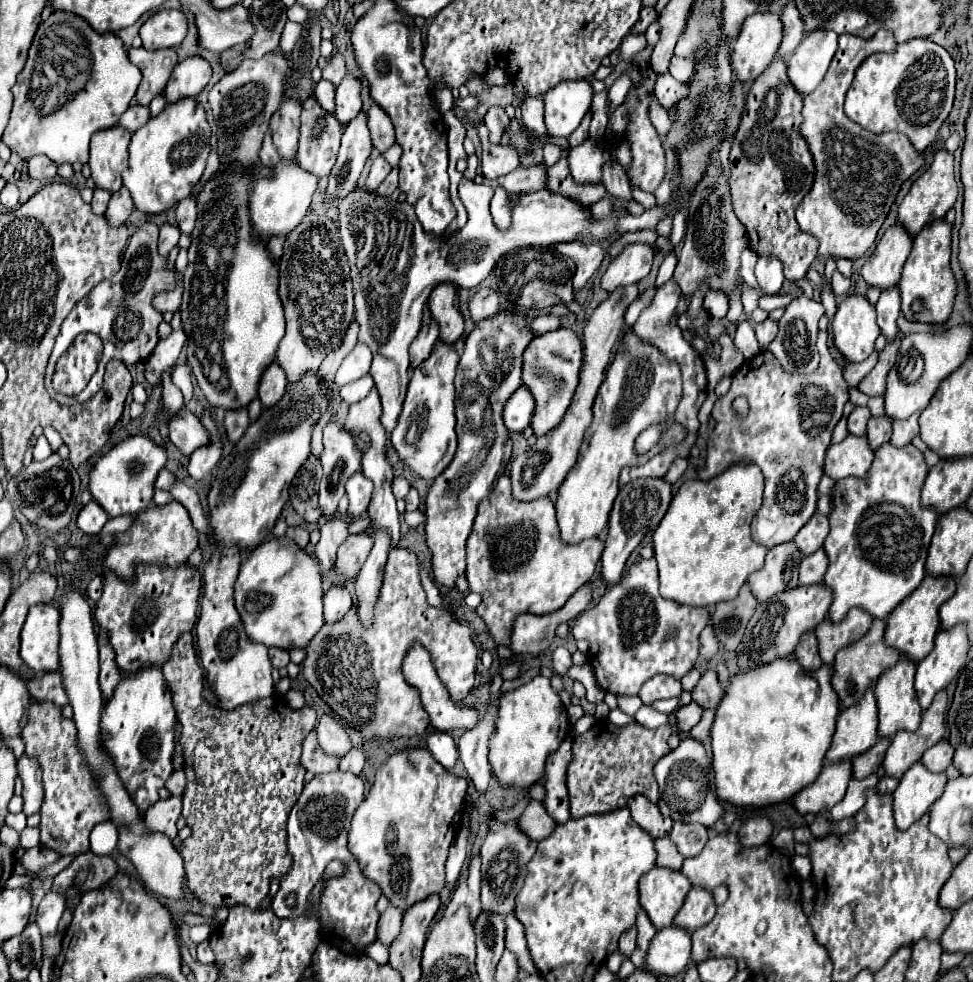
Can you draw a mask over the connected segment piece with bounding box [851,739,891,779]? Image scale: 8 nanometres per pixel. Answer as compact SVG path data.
M879 739L871 749L867 749L863 755L857 755L855 759L851 759L853 765L853 777L855 779L865 779L871 773L875 773L879 769L879 765L883 763L885 751L889 747L889 739Z

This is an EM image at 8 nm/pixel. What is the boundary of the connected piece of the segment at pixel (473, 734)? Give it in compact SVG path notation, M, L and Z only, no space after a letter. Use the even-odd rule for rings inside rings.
M493 677L491 705L489 705L487 715L479 721L477 727L473 727L469 733L465 733L459 739L459 757L465 763L465 769L479 793L487 791L487 785L493 775L489 761L487 761L487 741L489 741L489 735L493 733L493 723L497 717L497 699L499 699L501 683L503 683L501 677Z

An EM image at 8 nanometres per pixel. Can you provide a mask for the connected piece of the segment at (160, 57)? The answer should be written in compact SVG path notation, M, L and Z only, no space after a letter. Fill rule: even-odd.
M129 47L127 53L131 63L135 63L143 73L135 97L139 105L149 105L155 95L163 93L167 79L171 77L171 71L175 67L175 49L147 51L145 47Z

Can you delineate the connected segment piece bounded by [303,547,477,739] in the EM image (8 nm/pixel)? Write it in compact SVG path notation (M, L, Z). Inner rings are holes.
M403 547L389 553L389 561L385 567L385 581L381 587L379 603L375 605L375 625L371 629L363 629L359 623L359 615L355 607L347 613L347 619L339 623L325 623L321 631L313 637L313 643L305 649L307 657L303 661L303 675L305 679L317 689L317 693L325 699L325 703L345 721L353 723L361 733L371 737L413 737L427 729L429 715L421 705L419 691L405 683L401 675L401 661L407 647L413 641L423 641L425 647L431 651L431 659L437 667L437 673L445 687L451 693L453 703L461 703L469 695L475 685L475 665L477 665L477 647L471 639L471 631L467 625L459 625L449 613L449 597L445 597L445 607L437 609L427 603L425 591L421 589L419 579L419 559L413 551Z

